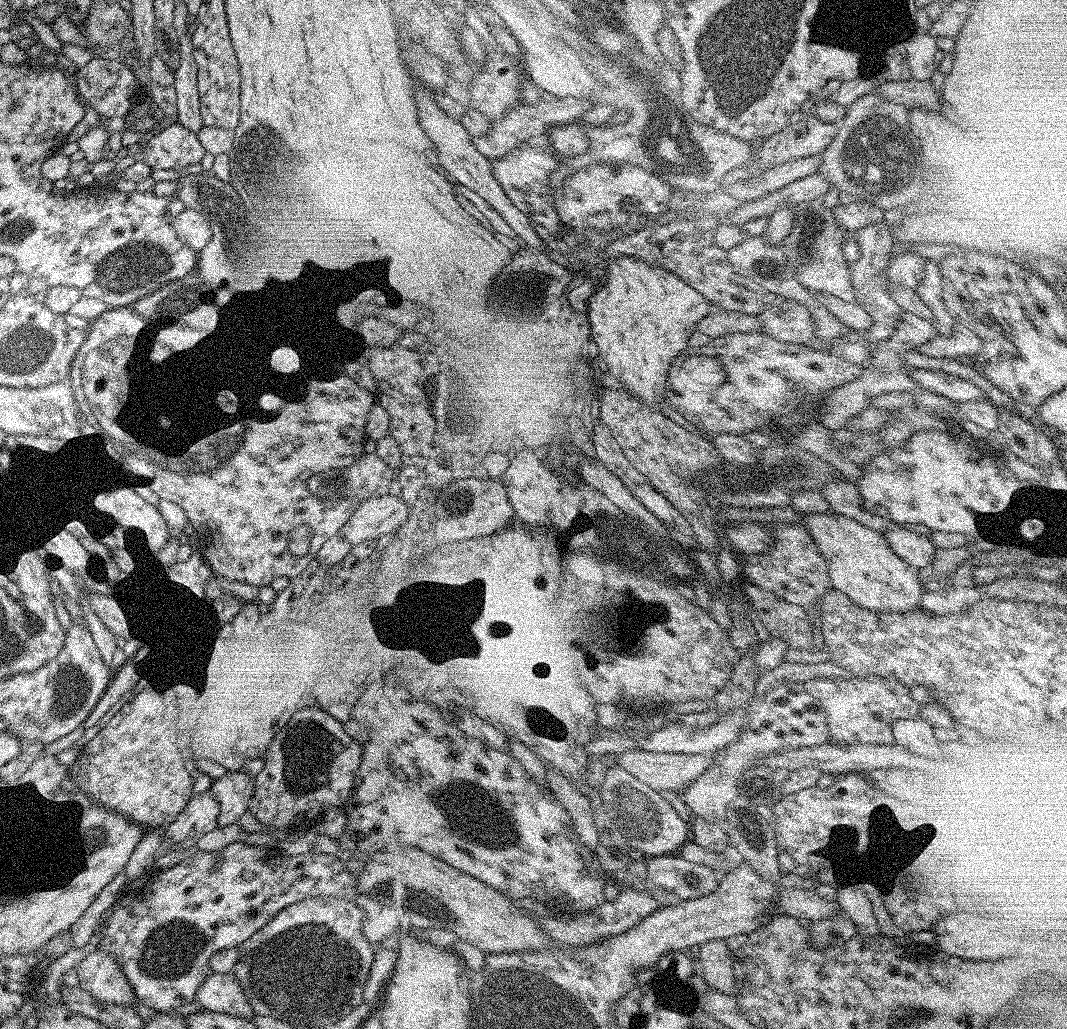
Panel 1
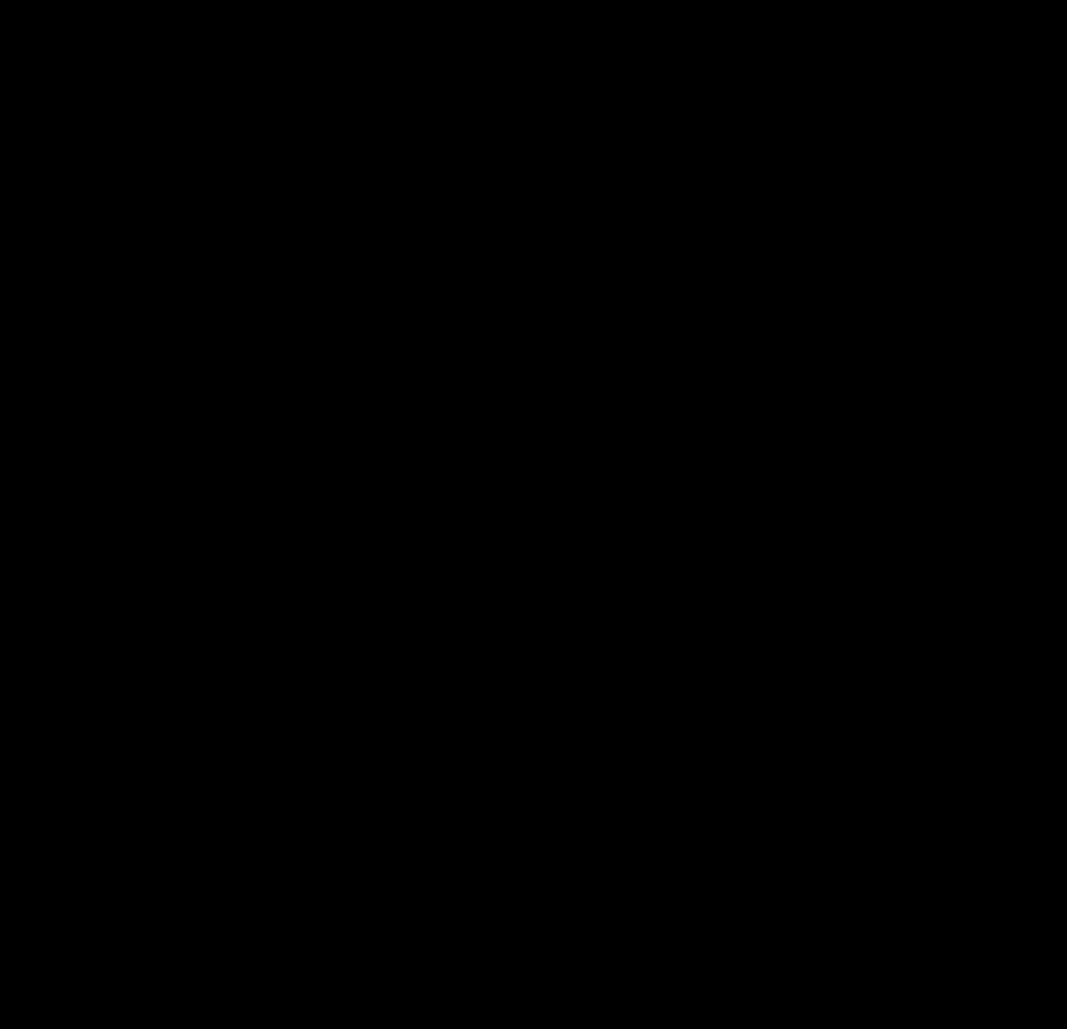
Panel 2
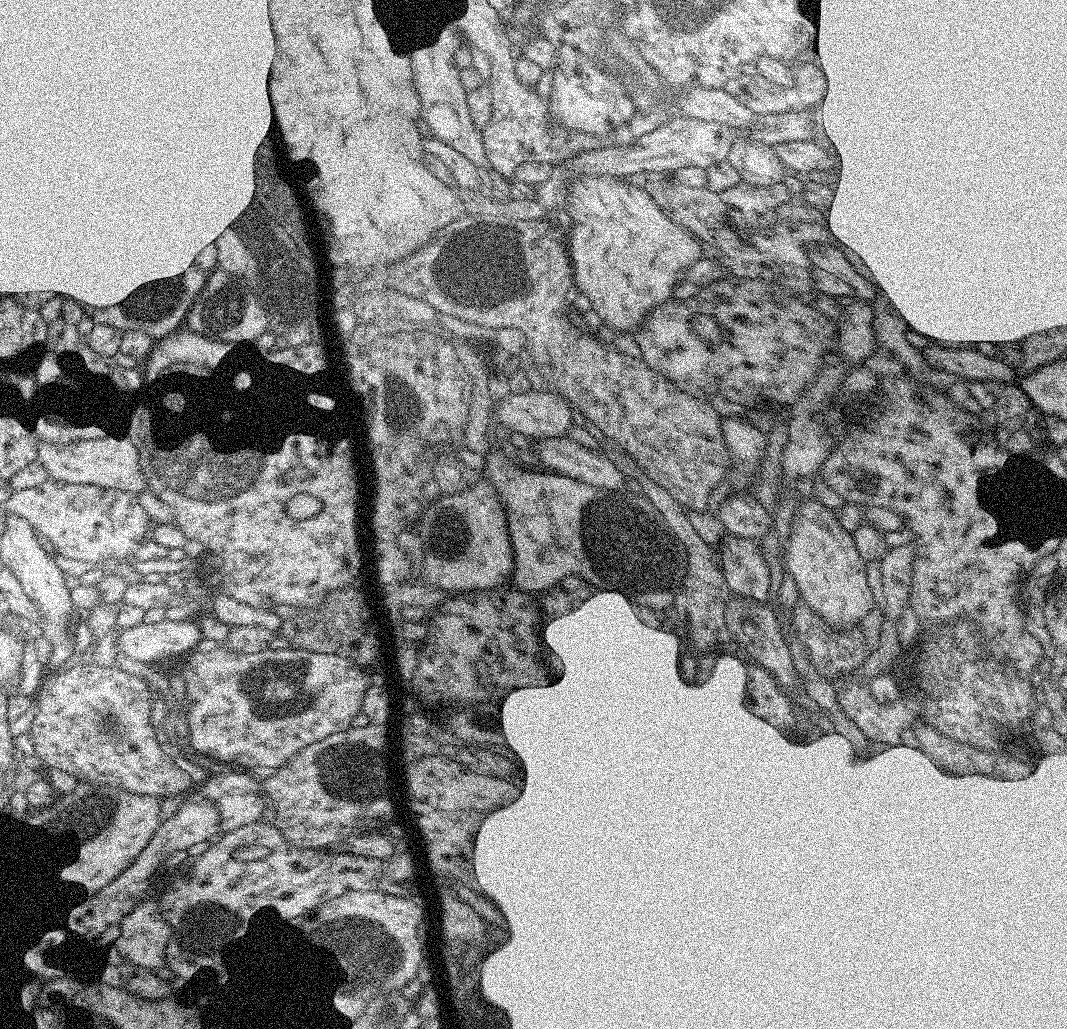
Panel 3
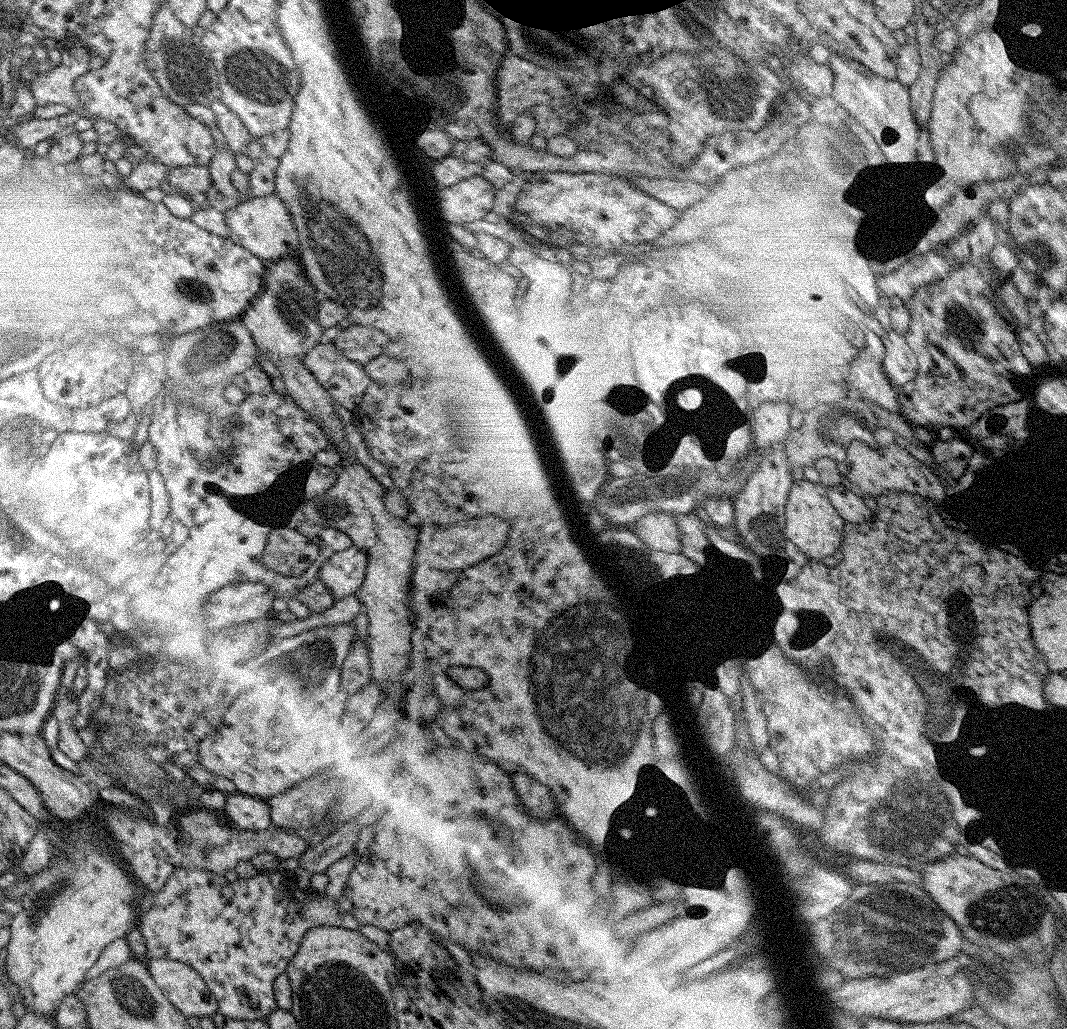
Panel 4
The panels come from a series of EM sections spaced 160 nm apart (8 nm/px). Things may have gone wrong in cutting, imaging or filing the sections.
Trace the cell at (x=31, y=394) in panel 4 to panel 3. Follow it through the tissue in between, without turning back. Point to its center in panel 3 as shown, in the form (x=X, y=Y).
(x=108, y=461)

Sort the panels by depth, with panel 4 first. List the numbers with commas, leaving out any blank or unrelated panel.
4, 1, 3

